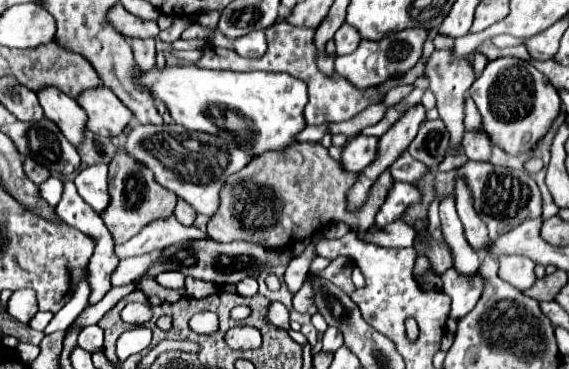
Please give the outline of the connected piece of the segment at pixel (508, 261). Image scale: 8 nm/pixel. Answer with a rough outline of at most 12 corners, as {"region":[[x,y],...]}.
{"region":[[502,255],[498,275],[520,291],[536,281],[532,259]]}

